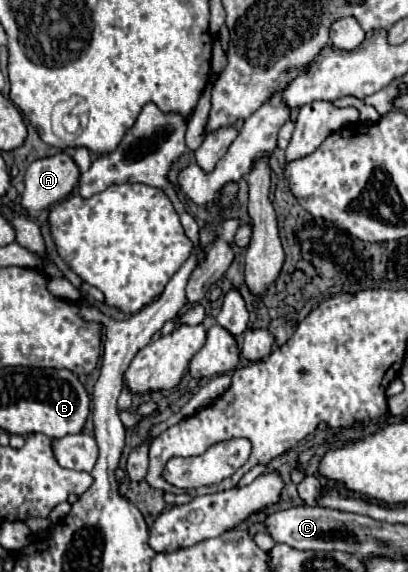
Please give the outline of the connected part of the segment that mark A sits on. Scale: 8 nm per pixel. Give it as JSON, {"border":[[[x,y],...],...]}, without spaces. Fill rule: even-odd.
{"border":[[[66,153],[32,161],[24,175],[26,189],[22,193],[22,207],[36,219],[42,209],[66,199],[78,183],[78,177],[80,169]]]}

